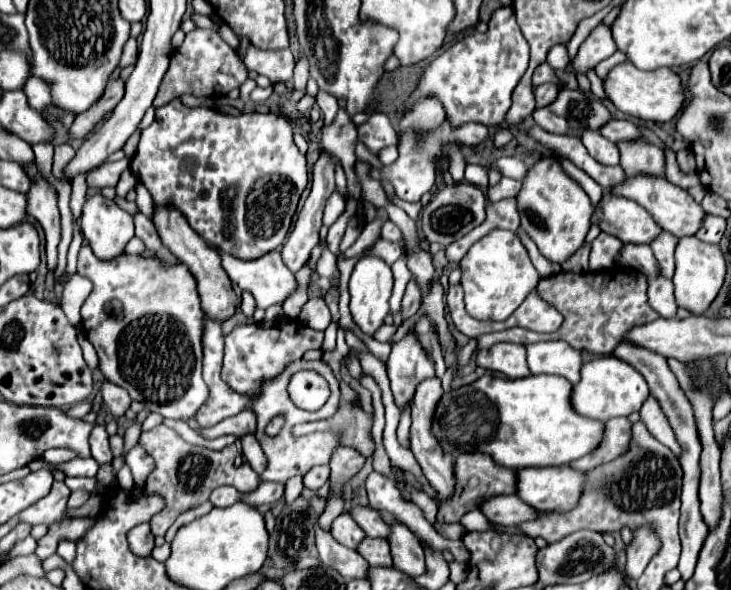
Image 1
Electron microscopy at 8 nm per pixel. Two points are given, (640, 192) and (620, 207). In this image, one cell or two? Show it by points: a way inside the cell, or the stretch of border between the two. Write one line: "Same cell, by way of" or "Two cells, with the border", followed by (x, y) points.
Two cells, with the border (611, 193), (613, 196), (630, 198), (643, 206), (647, 212), (651, 213), (651, 216), (662, 230)

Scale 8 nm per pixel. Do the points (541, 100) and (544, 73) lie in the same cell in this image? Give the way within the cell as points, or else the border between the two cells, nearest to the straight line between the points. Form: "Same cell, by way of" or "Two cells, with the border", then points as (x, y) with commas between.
Two cells, with the border (534, 87), (540, 86), (544, 83), (553, 83), (560, 88)

